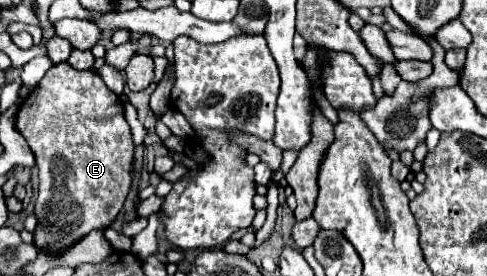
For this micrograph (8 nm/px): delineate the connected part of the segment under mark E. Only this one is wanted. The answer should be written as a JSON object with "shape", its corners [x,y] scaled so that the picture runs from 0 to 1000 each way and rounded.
{"shape":[[[142,228],[109,236],[47,366],[35,417],[35,467],[55,504],[80,605],[80,699],[72,728],[76,830],[68,844],[68,888],[80,909],[121,924],[162,880],[187,837],[220,830],[240,793],[269,685],[277,518],[269,460],[253,417],[248,359],[220,322],[203,264],[187,250],[158,257]]]}

